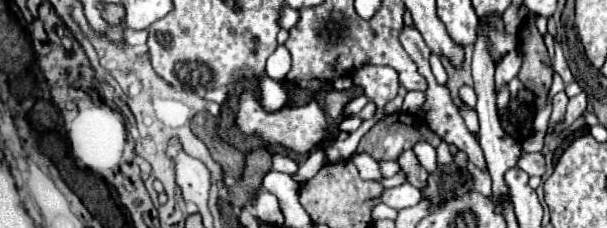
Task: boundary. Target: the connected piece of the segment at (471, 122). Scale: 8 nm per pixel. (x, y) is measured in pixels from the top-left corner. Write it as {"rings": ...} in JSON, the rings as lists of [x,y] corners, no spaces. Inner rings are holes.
{"rings":[[[464,105],[462,117],[464,117],[464,121],[466,121],[466,127],[468,127],[468,129],[476,135],[476,139],[478,139],[478,117],[476,117],[476,113],[474,113],[470,107]]]}

